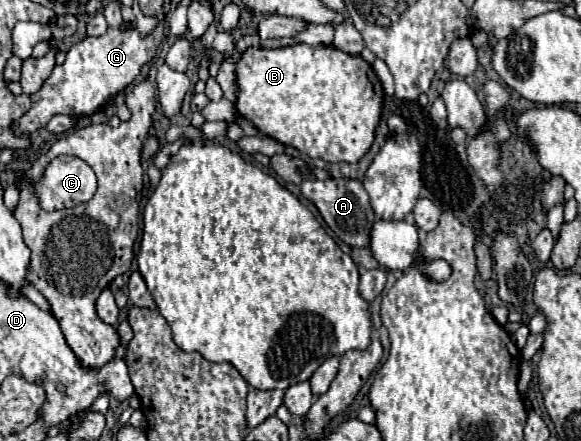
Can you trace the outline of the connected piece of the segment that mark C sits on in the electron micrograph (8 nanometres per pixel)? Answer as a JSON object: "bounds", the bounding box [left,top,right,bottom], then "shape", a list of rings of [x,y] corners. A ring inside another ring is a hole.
{"bounds":[33,156,97,210],"shape":[[[77,156],[53,158],[43,176],[33,182],[33,194],[43,210],[63,210],[93,198],[97,178],[93,168]]]}

